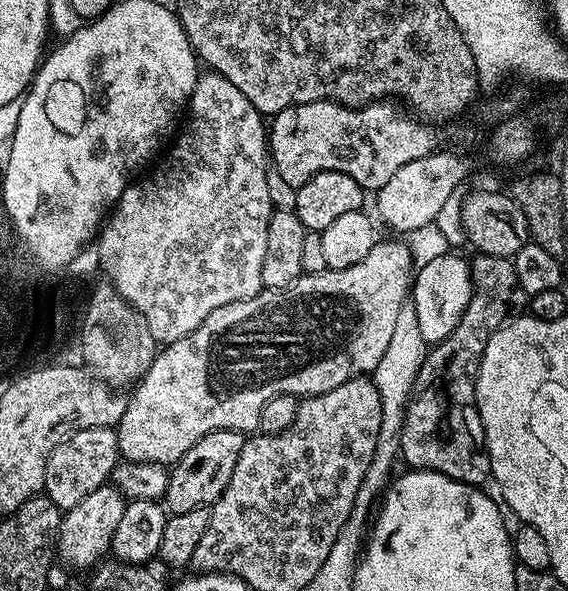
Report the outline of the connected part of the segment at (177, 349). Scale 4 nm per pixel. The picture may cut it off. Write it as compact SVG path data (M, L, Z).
M395 239L377 241L365 261L353 265L349 269L325 270L315 274L302 274L288 287L278 289L264 289L249 297L245 301L233 301L229 305L221 305L221 309L213 309L205 321L193 333L181 337L177 341L166 344L156 354L155 360L149 365L149 369L143 374L142 379L134 384L132 395L127 399L127 408L121 417L117 428L119 436L119 454L128 463L161 463L173 465L201 437L205 437L214 431L241 431L251 433L259 426L261 409L271 399L281 394L291 394L296 397L320 395L329 393L329 389L337 389L337 385L345 385L352 377L367 377L374 372L375 366L385 357L385 349L389 349L389 341L393 338L393 329L397 326L397 316L409 299L409 292L413 286L413 260L411 251L406 242Z

